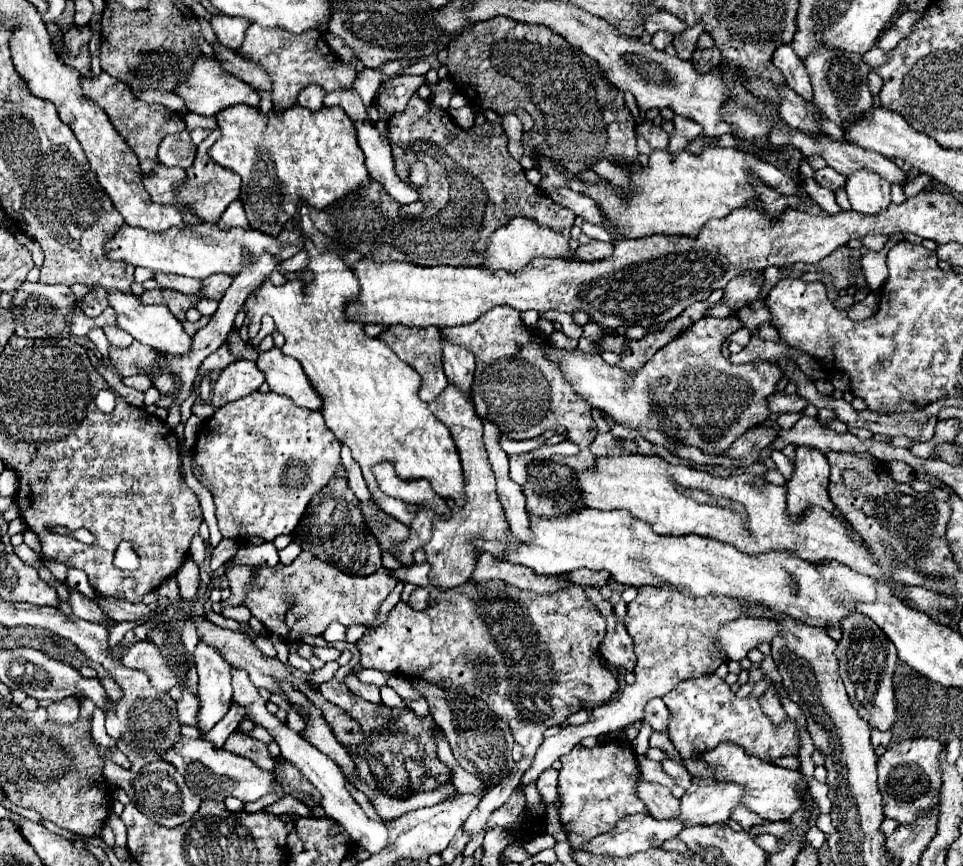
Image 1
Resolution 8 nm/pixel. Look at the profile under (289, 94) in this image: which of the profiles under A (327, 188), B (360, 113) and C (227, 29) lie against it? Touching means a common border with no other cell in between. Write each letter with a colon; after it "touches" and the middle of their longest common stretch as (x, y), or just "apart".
A: touches (284, 111)
B: touches (338, 90)
C: touches (244, 37)

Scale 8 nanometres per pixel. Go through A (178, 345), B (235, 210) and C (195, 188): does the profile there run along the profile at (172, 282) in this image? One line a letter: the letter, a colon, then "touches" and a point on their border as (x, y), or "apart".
A: apart
B: apart
C: apart

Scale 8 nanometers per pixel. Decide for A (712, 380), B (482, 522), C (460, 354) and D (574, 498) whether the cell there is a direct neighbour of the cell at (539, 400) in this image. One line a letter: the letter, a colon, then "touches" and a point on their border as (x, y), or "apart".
A: touches (566, 379)
B: touches (474, 408)
C: touches (471, 353)
D: touches (570, 467)

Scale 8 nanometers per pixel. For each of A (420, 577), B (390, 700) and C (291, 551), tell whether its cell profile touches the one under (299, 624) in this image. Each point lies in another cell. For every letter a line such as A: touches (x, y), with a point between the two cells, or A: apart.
A: touches (396, 576)
B: apart
C: touches (293, 560)

